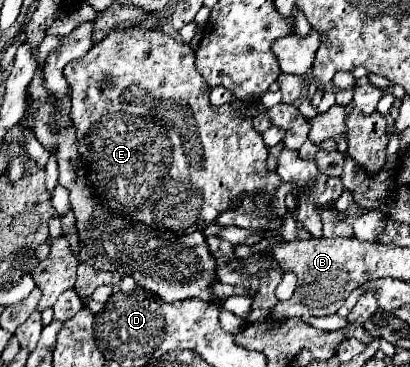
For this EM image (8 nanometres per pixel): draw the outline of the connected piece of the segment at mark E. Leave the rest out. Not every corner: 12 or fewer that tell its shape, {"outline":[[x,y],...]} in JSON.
{"outline":[[115,28],[69,62],[95,194],[189,234],[269,192],[195,54]]}

